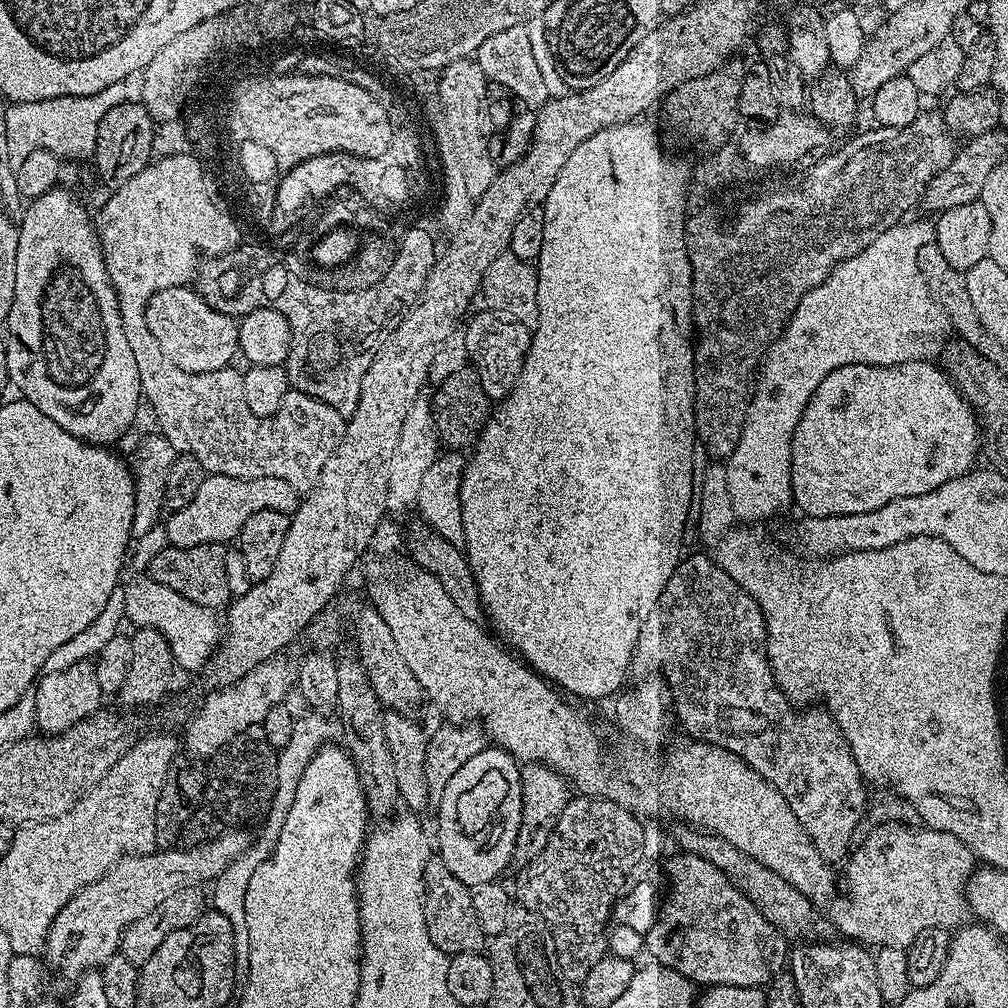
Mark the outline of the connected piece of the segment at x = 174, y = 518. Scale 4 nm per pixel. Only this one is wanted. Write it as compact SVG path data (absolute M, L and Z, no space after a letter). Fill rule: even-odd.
M205 475L198 494L194 494L194 502L190 506L182 506L182 510L172 512L168 520L167 543L174 548L189 548L199 544L224 544L228 539L239 537L240 527L250 518L250 514L258 514L258 510L278 510L293 513L298 503L298 493L280 478L254 478L239 480L233 476Z

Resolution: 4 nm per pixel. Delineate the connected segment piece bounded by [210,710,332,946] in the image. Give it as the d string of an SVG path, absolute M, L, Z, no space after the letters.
M313 710L305 711L305 716L297 715L292 721L292 729L290 730L290 742L286 742L286 746L279 749L276 757L276 790L270 797L270 805L272 809L268 812L268 821L264 824L264 829L260 832L260 837L253 839L249 843L248 848L244 851L243 856L234 861L229 868L214 882L216 888L210 892L210 900L214 903L215 911L220 912L226 918L230 918L230 926L236 931L237 945L244 946L248 943L248 931L246 931L246 886L250 886L250 874L254 874L254 870L258 870L261 862L268 857L274 850L274 846L278 842L278 834L282 830L282 826L286 822L286 814L290 810L290 802L294 802L294 790L298 788L298 778L302 778L302 770L306 770L306 766L310 762L310 758L314 758L314 754L320 748L325 747L328 735L332 732L332 724L327 715L323 712L315 712Z

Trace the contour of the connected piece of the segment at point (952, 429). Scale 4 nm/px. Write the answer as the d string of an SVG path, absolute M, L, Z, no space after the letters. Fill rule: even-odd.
M911 360L894 366L847 364L838 366L838 370L824 372L822 382L818 382L818 390L814 390L792 439L792 499L804 516L826 518L842 514L866 514L870 510L878 510L878 506L886 506L886 502L894 502L894 498L910 498L932 492L938 486L973 471L976 451L979 453L982 448L982 433L976 414L943 367L936 365L935 368L934 365L926 360Z

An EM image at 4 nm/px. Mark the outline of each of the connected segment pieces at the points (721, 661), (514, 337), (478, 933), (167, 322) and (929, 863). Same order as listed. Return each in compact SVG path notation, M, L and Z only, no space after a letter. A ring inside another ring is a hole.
M685 555L681 559L680 565L674 570L670 582L666 582L666 590L662 590L654 610L650 610L650 618L646 618L646 622L642 626L642 634L636 643L636 656L640 658L645 656L650 663L657 664L661 668L659 671L662 673L663 679L670 682L673 689L684 688L684 705L680 708L680 720L684 723L685 730L692 735L692 738L703 738L709 744L714 744L718 748L725 748L727 752L732 752L736 756L745 757L748 763L753 766L763 766L767 769L768 781L784 795L790 810L794 812L798 822L804 827L806 834L814 842L817 852L829 862L835 862L835 860L840 859L840 861L843 861L850 852L848 839L855 834L856 827L860 824L860 819L863 821L866 816L866 796L864 800L865 781L861 777L858 762L852 756L850 746L846 742L836 717L832 715L831 711L827 707L819 706L820 708L812 708L809 712L804 712L799 716L796 713L797 705L789 700L783 690L776 685L776 679L772 673L772 667L768 661L768 654L764 645L767 639L768 627L764 625L762 610L753 596L745 590L743 583L734 582L733 576L726 574L726 570L721 568L715 559L711 560L708 556ZM791 760L800 760L800 764L788 764Z
M483 310L463 329L466 338L466 350L471 367L475 368L478 378L482 378L482 390L486 390L489 400L499 402L509 396L520 381L522 366L530 350L532 333L529 325L519 324L498 312Z
M436 854L426 862L423 882L424 917L426 930L430 930L430 942L434 942L438 950L449 954L481 951L485 947L486 937L482 926L478 926L471 887L454 878L454 874L450 874L450 866L446 866L446 862Z
M195 287L158 290L146 306L146 326L154 334L154 342L162 346L182 370L213 372L229 367L238 356L238 324L233 317L211 308Z
M878 824L871 830L873 832L857 848L855 845L851 849L843 865L844 896L838 897L832 904L832 920L837 930L845 932L848 935L845 937L868 946L882 945L907 950L922 930L948 930L963 925L966 920L966 885L974 871L974 852L968 844L954 834L927 826L908 828L905 824Z

